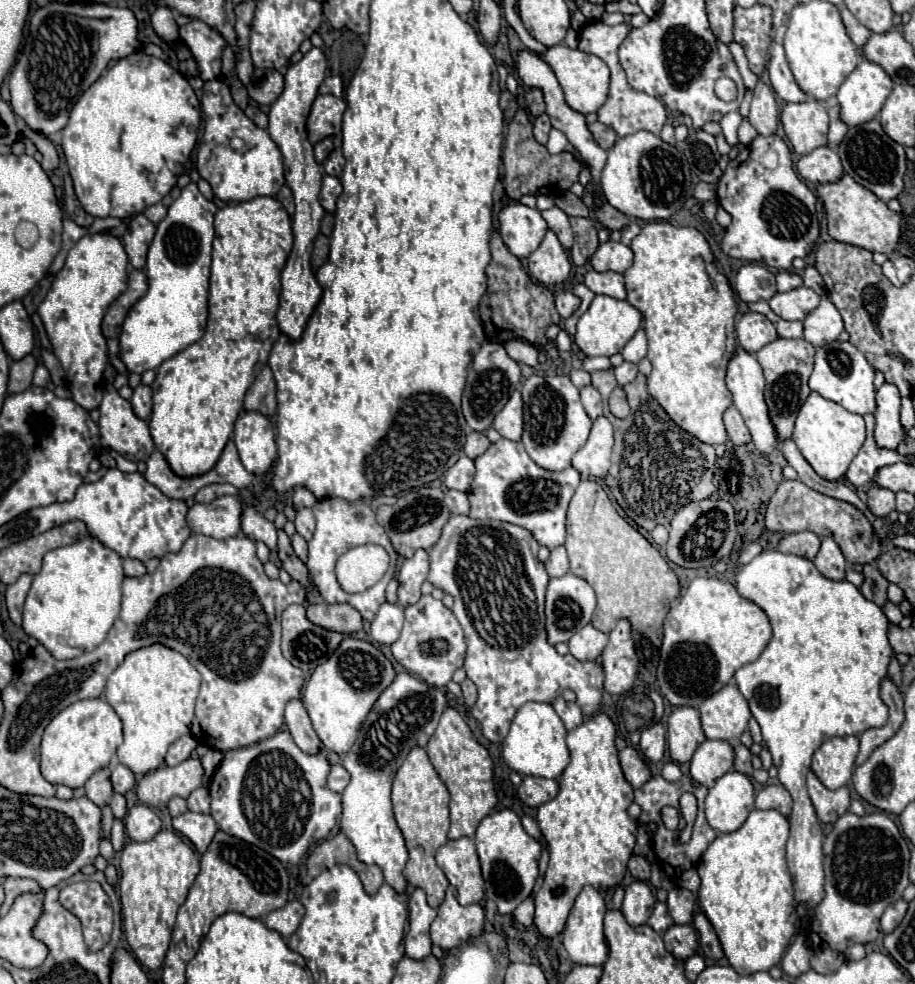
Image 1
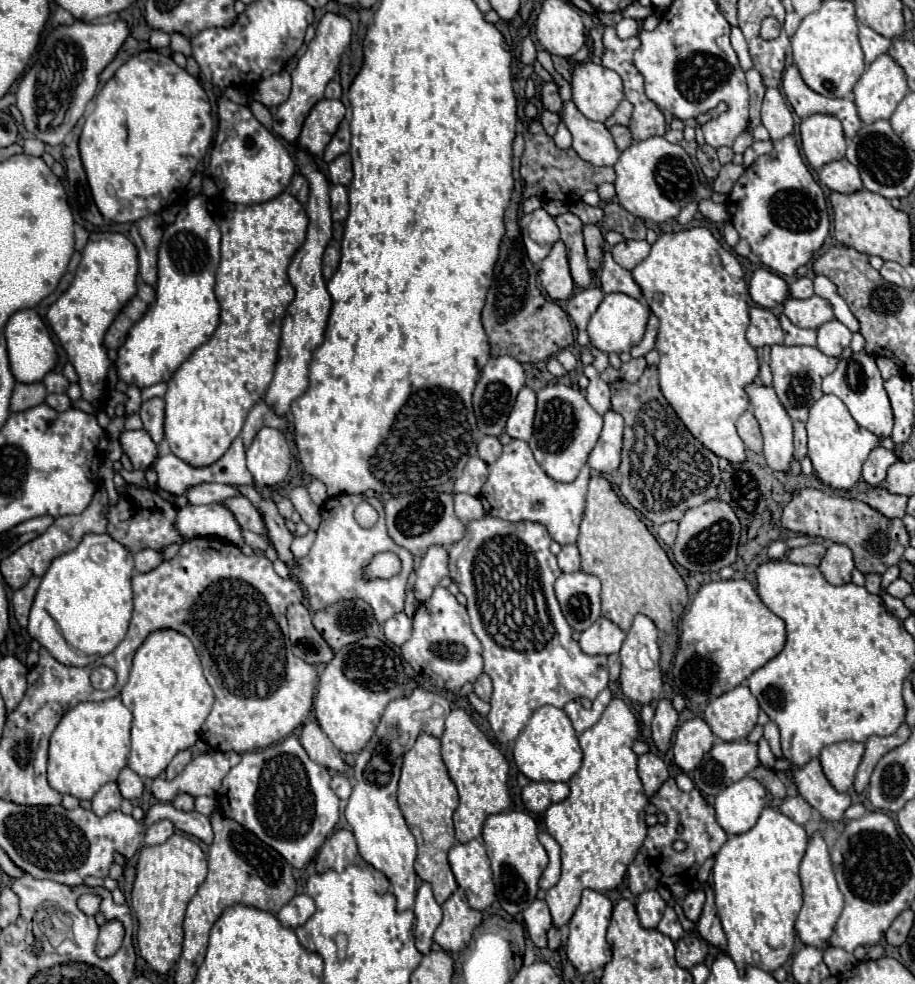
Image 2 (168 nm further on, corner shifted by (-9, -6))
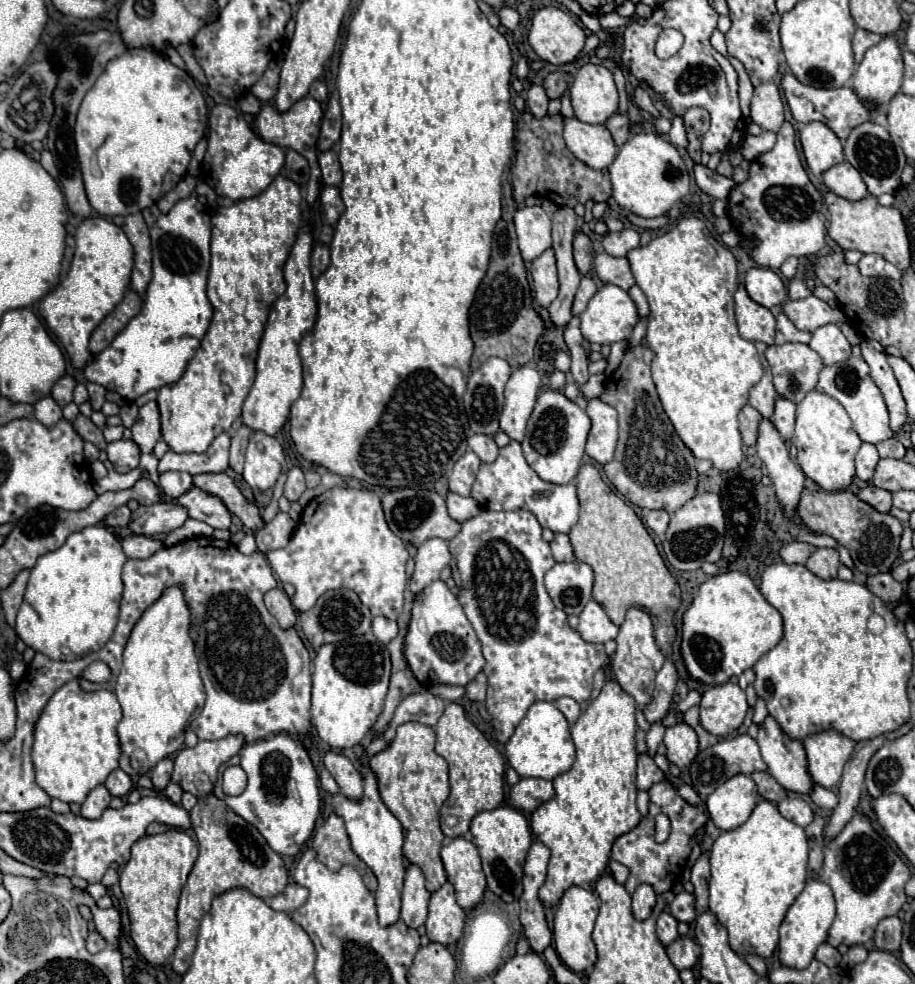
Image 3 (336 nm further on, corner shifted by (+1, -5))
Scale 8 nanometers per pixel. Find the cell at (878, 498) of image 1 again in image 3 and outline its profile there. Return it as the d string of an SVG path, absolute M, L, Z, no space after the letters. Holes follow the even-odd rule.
M867 485L859 491L859 499L875 507L879 513L889 513L891 509L891 493L885 489L879 489L875 485Z

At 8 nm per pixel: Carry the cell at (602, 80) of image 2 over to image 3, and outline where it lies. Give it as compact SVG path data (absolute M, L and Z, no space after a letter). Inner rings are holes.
M583 65L569 87L569 97L577 119L591 125L605 123L619 107L613 73L605 65Z

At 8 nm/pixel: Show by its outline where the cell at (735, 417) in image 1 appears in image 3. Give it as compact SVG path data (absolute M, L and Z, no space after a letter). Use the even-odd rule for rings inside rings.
M745 405L739 413L739 429L743 435L743 443L745 445L755 445L757 441L757 429L761 423L761 413L757 409L753 409L751 405Z

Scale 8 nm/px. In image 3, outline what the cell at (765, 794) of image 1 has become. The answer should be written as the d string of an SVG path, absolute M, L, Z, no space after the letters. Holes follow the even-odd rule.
M797 795L785 797L777 807L779 807L779 813L785 819L789 819L789 821L801 825L801 827L807 827L815 817L811 807L809 807L809 803L803 797L797 797Z

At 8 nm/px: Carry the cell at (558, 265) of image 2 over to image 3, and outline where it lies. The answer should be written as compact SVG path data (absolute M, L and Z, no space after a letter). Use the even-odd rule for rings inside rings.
M547 249L541 257L533 261L530 274L533 281L534 299L543 309L547 309L559 291L553 249Z

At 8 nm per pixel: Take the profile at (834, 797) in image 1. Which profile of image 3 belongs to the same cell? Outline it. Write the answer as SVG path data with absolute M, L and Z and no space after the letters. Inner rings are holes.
M767 715L759 725L757 743L767 763L767 771L793 793L809 793L813 789L813 781L807 773L807 757L801 741L791 739L783 733L777 721Z

